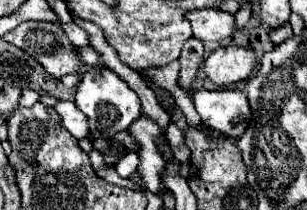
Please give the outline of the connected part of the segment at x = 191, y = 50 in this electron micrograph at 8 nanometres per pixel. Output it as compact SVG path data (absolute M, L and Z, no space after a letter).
M189 38L181 50L181 56L179 56L179 64L181 64L181 72L179 72L179 86L191 94L191 84L193 80L197 78L197 72L205 60L205 48L203 48L203 42L199 38Z

